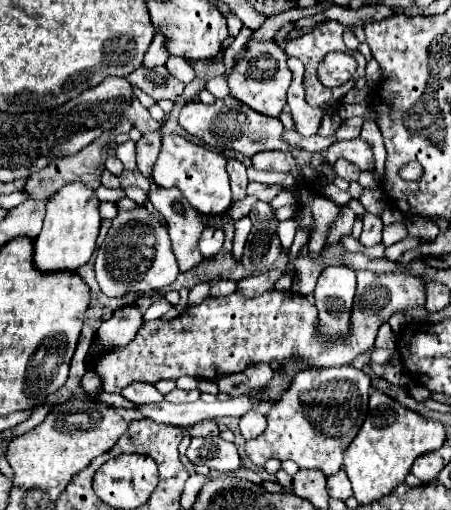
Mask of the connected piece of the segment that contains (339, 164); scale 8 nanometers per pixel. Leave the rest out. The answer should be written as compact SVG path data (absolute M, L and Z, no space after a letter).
M342 158L342 160L336 160L334 170L336 170L336 174L338 174L340 178L344 178L344 180L348 180L348 182L358 180L358 174L360 174L358 166L354 166L352 162L348 162L348 160L344 160L344 158Z

